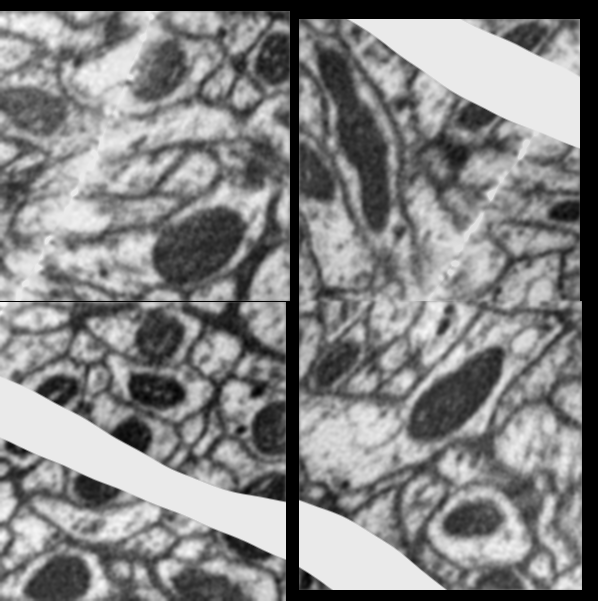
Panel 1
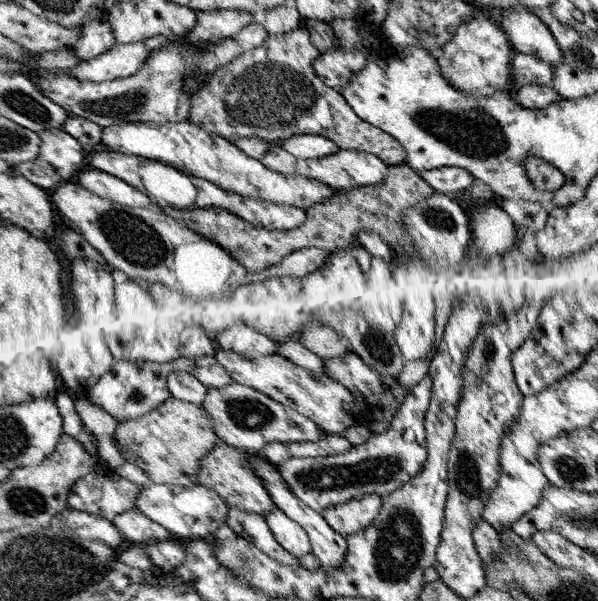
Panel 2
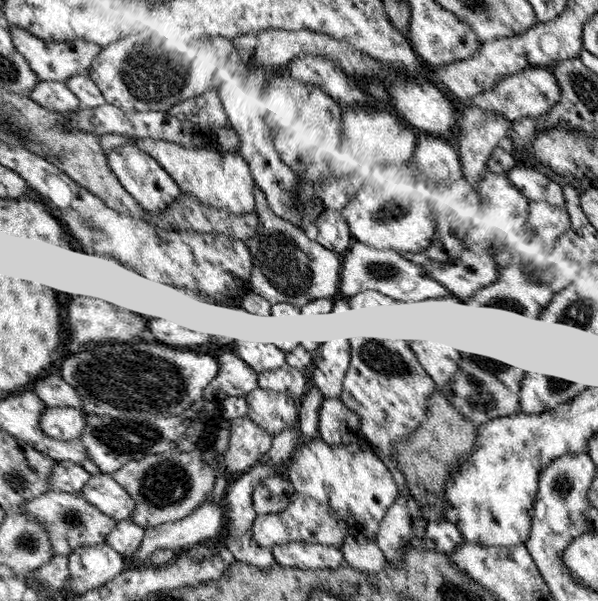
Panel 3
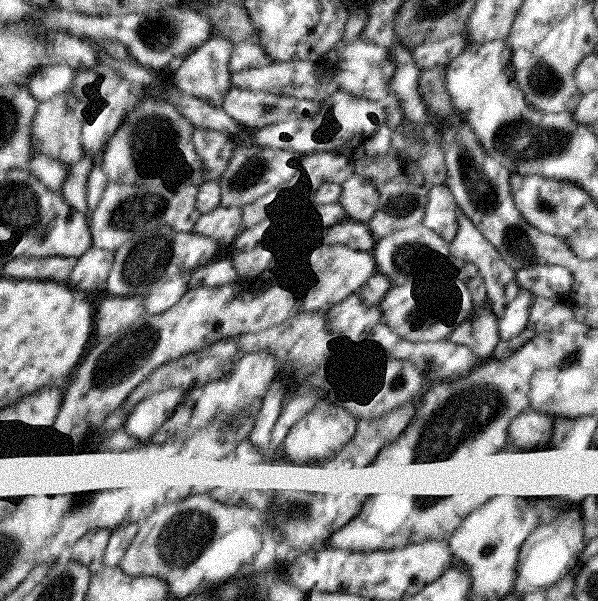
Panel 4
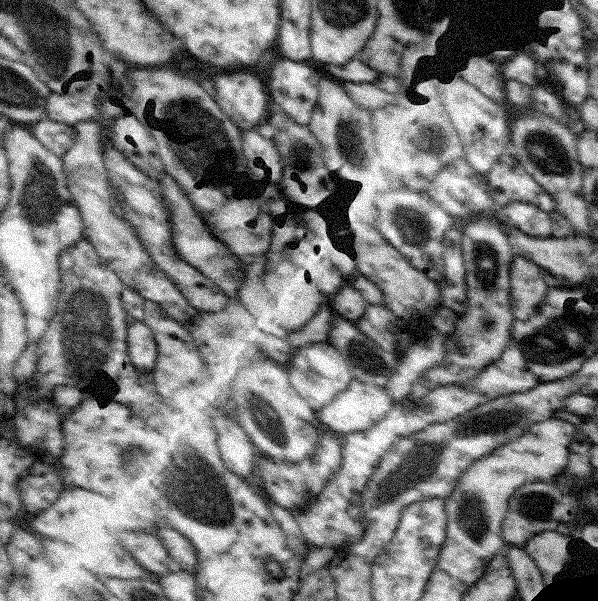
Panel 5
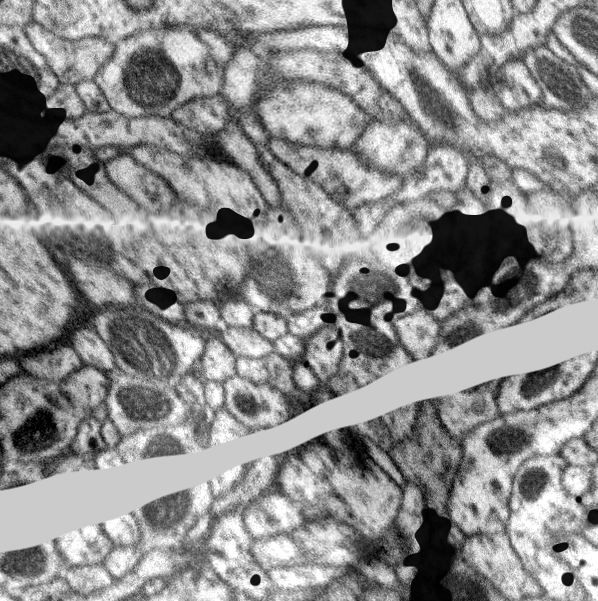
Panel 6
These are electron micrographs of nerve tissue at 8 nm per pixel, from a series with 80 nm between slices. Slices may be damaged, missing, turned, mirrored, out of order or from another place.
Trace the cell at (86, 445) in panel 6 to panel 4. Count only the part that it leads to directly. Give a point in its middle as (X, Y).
(73, 192)

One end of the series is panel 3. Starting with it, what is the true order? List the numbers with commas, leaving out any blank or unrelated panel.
3, 6, 4, 1, 5, 2

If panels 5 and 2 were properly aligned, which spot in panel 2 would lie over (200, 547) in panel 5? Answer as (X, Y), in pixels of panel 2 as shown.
(520, 115)

